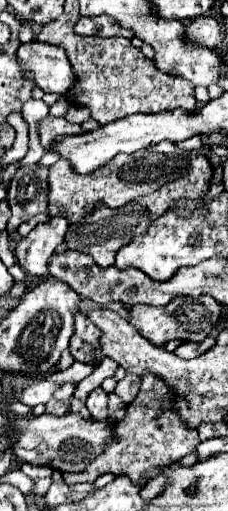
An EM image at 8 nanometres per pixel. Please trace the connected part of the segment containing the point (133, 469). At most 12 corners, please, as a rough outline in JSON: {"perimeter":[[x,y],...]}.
{"perimeter":[[144,374],[114,438],[68,486],[100,474],[142,484],[194,452],[198,432]]}

